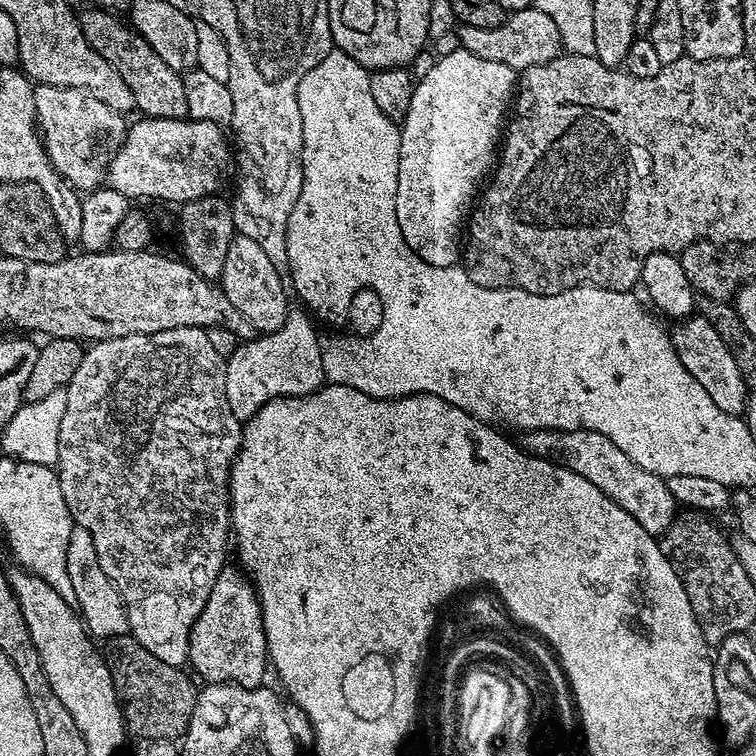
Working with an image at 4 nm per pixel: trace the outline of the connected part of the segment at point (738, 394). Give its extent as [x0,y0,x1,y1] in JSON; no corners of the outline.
[673,316,750,415]

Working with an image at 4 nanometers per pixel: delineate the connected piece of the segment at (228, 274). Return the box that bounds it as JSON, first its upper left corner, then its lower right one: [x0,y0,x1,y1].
[220,235,290,333]

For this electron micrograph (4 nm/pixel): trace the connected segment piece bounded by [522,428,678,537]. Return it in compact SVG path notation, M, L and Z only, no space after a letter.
M539 428L533 432L524 432L522 447L531 456L543 456L553 464L561 464L574 474L582 474L586 482L594 482L606 498L610 498L638 526L642 526L651 536L659 537L677 519L678 505L674 494L670 494L665 477L654 474L650 470L642 470L638 462L634 462L610 438L598 434L594 430L558 430L557 428Z

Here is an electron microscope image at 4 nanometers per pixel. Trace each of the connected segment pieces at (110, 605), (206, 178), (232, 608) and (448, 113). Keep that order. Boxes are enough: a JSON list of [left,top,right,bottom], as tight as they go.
[[66,526,129,638],[107,118,228,206],[188,566,268,689],[396,47,518,268]]

